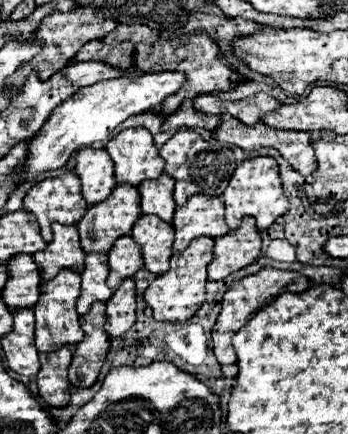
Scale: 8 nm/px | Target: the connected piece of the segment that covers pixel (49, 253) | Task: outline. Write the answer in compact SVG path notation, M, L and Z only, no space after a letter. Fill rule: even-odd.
M55 223L53 241L45 251L33 255L43 281L51 281L61 269L71 269L81 273L85 269L85 253L79 245L79 233L71 225Z

